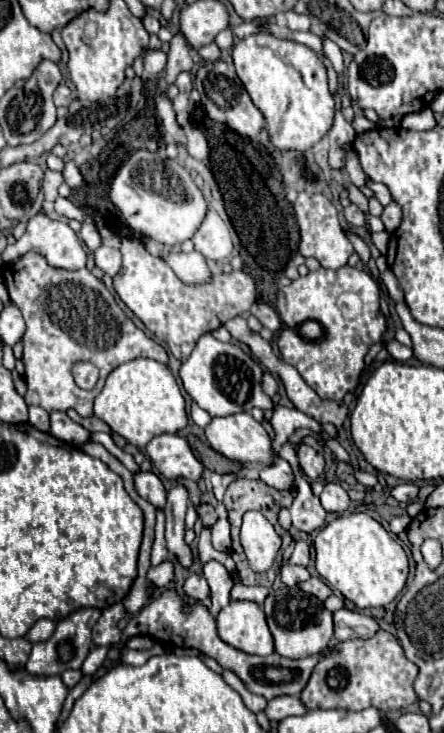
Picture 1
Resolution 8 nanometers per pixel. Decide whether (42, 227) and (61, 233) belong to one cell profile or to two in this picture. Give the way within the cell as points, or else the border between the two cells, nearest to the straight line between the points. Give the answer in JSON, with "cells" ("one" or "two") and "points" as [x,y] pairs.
{"cells":"one","points":[[51,240]]}

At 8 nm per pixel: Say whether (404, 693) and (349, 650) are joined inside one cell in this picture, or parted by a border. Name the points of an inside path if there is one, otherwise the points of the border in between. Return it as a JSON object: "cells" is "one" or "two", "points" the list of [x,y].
{"cells":"one","points":[[386,690]]}

